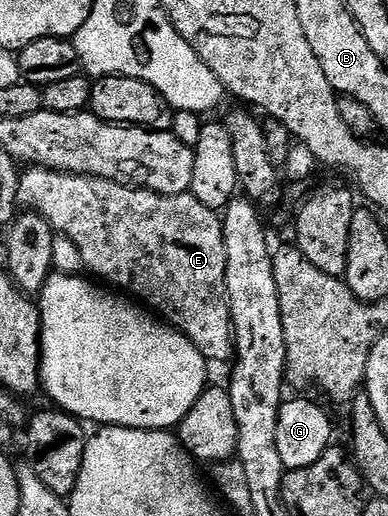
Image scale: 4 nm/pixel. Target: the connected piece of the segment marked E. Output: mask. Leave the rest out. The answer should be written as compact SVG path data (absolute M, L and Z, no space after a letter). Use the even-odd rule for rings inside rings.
M33 166L19 175L19 204L24 211L35 211L49 220L56 234L69 236L69 240L81 248L84 267L92 270L90 273L100 283L126 292L132 299L150 308L167 325L181 331L202 352L208 363L223 362L226 358L228 361L232 357L223 220L216 211L205 208L201 200L189 192L158 194L152 190L141 190L138 186L122 186L113 180L90 178L84 174L62 174L59 170Z

